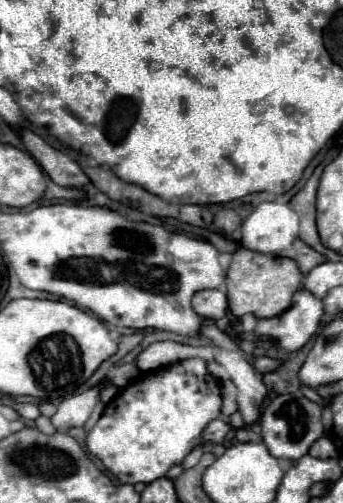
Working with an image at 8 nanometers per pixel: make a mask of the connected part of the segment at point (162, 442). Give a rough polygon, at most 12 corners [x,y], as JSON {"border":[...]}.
{"border":[[181,360],[117,394],[85,446],[121,484],[181,464],[219,382]]}

